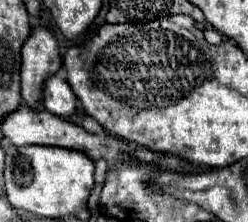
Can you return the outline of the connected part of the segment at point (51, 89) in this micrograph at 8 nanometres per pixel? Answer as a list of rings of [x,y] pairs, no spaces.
[[[58,74],[44,84],[44,108],[56,116],[72,116],[76,112],[76,94]]]

